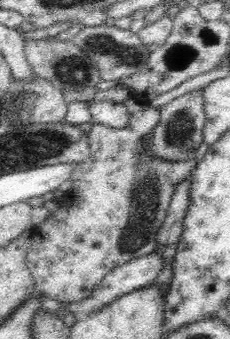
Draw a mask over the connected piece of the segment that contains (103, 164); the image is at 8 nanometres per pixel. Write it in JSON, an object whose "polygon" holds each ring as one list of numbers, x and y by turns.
{"polygon":[[144,105,144,109,130,116,125,128,108,128,99,123,88,132,90,153,73,171,70,190,60,195,53,214,37,224,41,236,39,254,27,253,27,268,31,271,37,292,63,303,79,302,98,287,103,277,115,266,135,256,147,256,158,247,157,235,172,201,176,185,190,176,196,161,174,163,145,155,145,144,159,123,159,109]]}

